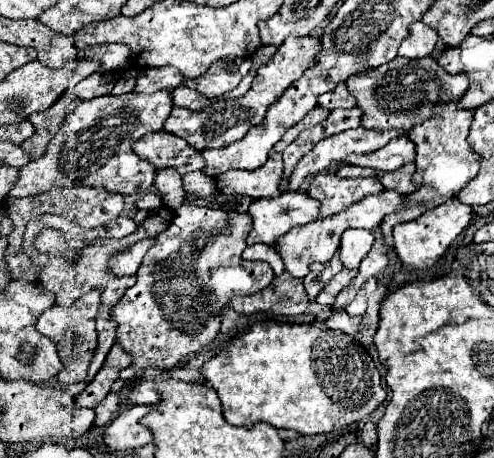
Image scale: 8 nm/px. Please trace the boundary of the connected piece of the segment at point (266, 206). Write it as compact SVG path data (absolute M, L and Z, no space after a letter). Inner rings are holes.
M287 191L275 199L253 201L249 205L249 215L253 219L253 229L247 235L247 245L255 245L255 243L273 245L275 239L285 235L289 229L315 221L319 217L319 201L315 201L313 197L309 197L307 193L301 193L301 191Z

